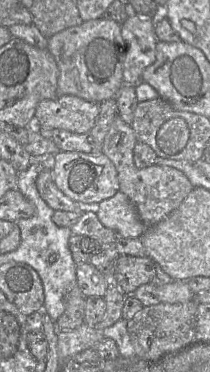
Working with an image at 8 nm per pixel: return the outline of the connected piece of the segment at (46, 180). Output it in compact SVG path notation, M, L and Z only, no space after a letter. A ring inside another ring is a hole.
M43 167L38 174L36 179L36 187L40 196L44 201L55 211L65 211L65 212L85 212L88 206L98 206L98 205L81 205L78 202L72 200L66 196L62 191L58 189L53 179L52 170L50 167Z

